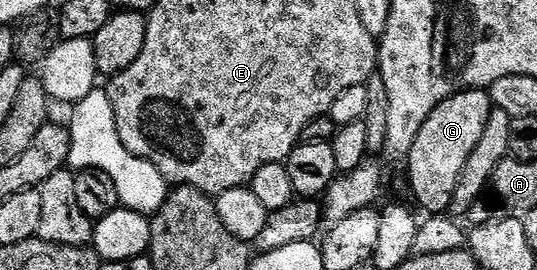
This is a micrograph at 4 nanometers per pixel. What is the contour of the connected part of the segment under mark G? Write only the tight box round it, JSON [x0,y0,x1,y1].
[405,90,492,214]

